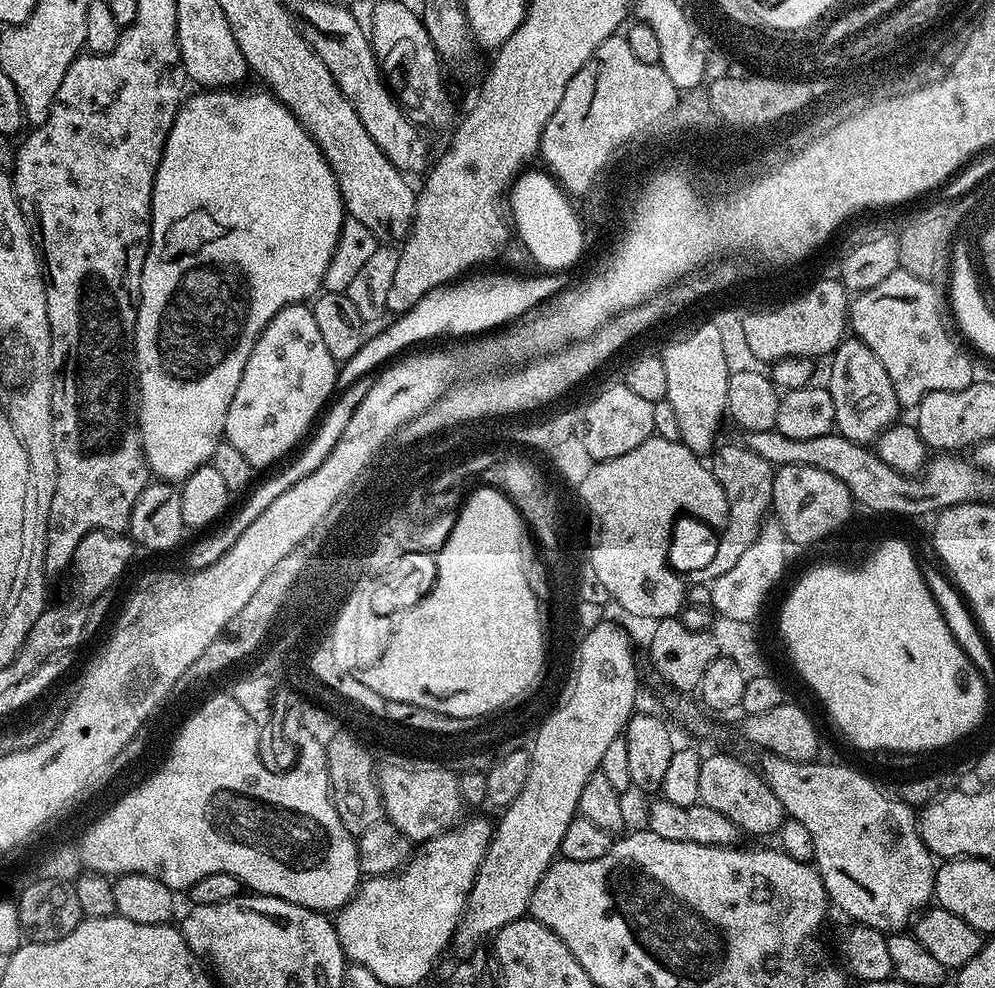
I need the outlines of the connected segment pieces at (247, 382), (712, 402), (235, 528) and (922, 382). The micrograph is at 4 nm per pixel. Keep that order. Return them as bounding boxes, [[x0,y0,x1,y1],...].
[[224,302,338,469],[662,322,730,453],[185,373,375,571],[848,270,974,410]]

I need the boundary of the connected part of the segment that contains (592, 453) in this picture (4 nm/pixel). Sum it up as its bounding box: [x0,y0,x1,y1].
[582,382,653,462]

